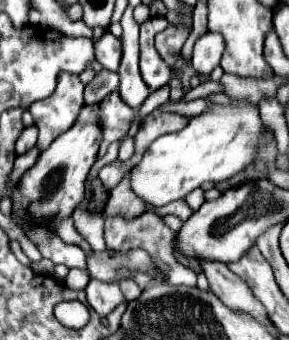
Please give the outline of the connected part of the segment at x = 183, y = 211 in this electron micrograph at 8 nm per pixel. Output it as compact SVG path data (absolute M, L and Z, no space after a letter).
M181 199L181 201L175 201L175 203L167 203L163 209L155 209L155 207L147 207L149 211L155 211L155 213L159 213L159 215L167 215L167 213L173 213L173 215L177 215L181 221L187 221L189 217L191 217L191 207L185 203L185 199Z

